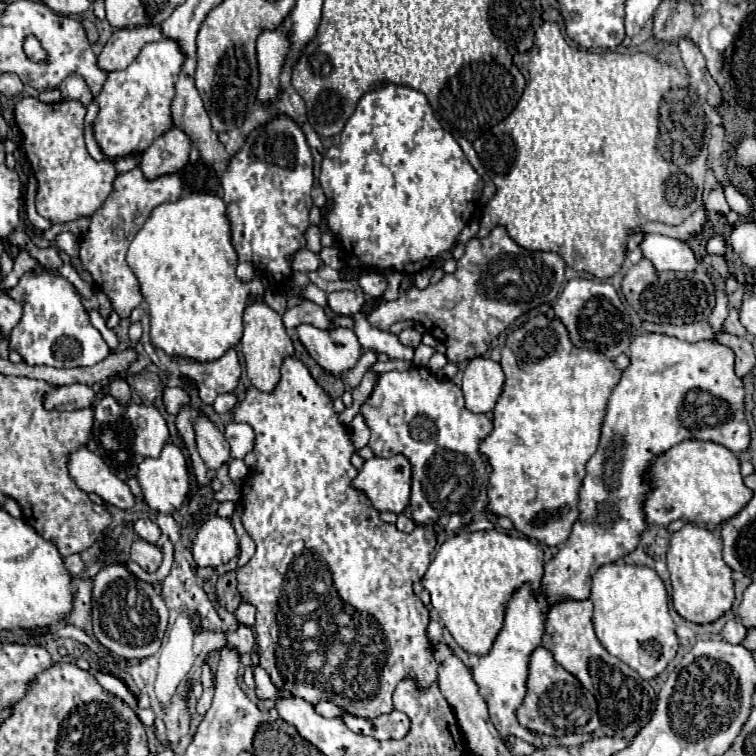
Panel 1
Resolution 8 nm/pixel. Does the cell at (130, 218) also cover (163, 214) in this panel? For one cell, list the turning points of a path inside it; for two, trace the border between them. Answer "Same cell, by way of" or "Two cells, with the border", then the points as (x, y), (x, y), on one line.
Two cells, with the border (134, 273), (127, 264), (127, 252), (136, 233), (144, 226), (146, 219), (148, 219), (150, 213), (158, 205), (178, 200), (184, 193)

